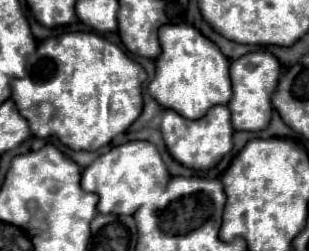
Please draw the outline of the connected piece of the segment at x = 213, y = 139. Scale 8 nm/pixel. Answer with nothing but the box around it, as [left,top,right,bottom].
[161,106,233,170]

